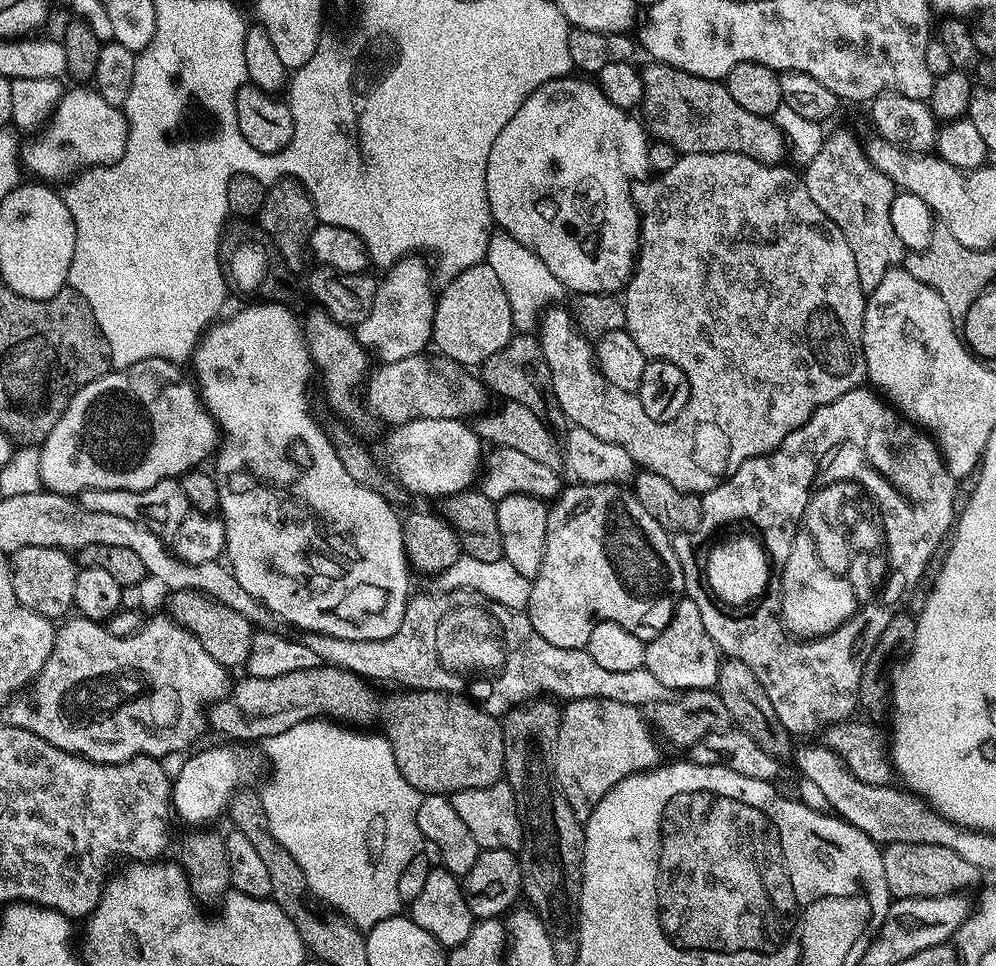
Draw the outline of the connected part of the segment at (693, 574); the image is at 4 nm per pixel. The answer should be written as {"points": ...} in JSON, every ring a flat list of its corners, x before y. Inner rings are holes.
{"points":[[697,539,694,546,688,546,680,552,680,565,684,571,684,591,687,599,693,600,698,606,699,613,702,614,702,626,706,626,706,634,710,634,710,638,714,638,716,647,720,649,725,657,737,660,738,662,746,662,746,666,750,666,750,671,754,674,754,678,758,678,758,682,762,686,762,690,766,690,766,698,770,700,770,706,774,708,774,714,778,716,778,722,782,722,782,726,790,734,796,732,800,738,808,738,811,732,816,732,819,728,828,730,832,725,839,724,841,721,847,721,853,713,848,709,848,700,844,700,842,696,832,696,828,692,828,640,820,640,820,644,788,644,788,640,784,640,784,636,780,636,780,628,776,628,776,616,772,616,772,612,776,612,776,572,780,572,782,567,788,566,790,563,786,561,784,556,776,556,772,558,772,554,782,554,778,550,760,550,762,558,764,558,764,584,754,600,754,626,750,624,750,616,734,616,734,610,742,610,742,608,732,608,736,604,742,602,730,602,724,600,712,586,710,582,710,558,704,564,704,556,706,552,697,550,695,546,702,546,702,541]]}

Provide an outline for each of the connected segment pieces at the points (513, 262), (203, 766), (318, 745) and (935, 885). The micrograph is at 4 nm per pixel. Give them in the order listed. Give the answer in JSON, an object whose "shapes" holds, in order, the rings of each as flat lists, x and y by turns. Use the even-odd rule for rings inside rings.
{"shapes":[[[496,230,488,237,488,254,486,263,494,270,498,282,502,282,502,290,506,290,506,298,510,298,512,322,517,329,533,329,538,322,538,315,548,306,560,302,566,296,564,283,538,258,535,248,522,246,509,232]],[[204,748,201,752,195,752,187,757,189,760,172,780,172,808,180,811,182,819,200,824,203,820,225,815,234,793,244,780,244,756,232,748]],[[328,718,304,720,298,726,290,726,290,730,282,730,282,734,274,734,263,740,264,756,272,763,272,789,266,794,263,793,262,799,269,832,274,839,282,842,282,846,286,846,286,850,290,850,294,862,298,862,302,874,306,876,306,882,309,884,313,897,352,921,359,929,367,930,401,911,402,901,398,894,398,878,401,876,402,870,406,870,406,862,410,862,422,852,422,837,416,825,416,815,422,794,414,786,410,786,410,782,406,782,406,778,402,778,402,774,398,770,396,755,387,736,383,734,371,736,368,732,355,732,352,729,355,727,343,728,343,726,345,726,343,723,333,722]],[[889,843,883,849,882,866,886,870,889,897,897,900,932,898,966,890,978,877,978,871,954,850,938,845]]]}

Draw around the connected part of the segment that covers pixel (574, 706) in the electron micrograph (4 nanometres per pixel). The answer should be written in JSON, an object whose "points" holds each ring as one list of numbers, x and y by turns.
{"points":[[582,698,563,705,556,751,552,753,552,770,557,788,572,807,577,820,587,821,592,808,628,776,649,771,661,763,660,748,655,739,645,713,626,702]]}

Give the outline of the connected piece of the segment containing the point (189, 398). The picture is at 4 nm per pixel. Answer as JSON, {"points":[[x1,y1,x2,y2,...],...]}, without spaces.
{"points":[[150,358,134,362,129,368,111,370,102,378,82,386,70,406,58,418,54,430,39,445,41,482,47,491,75,497,85,488,102,490,146,490,160,480,179,478,193,471,217,451,222,432,215,418,200,399,197,385,184,380,177,365,170,360]]}

